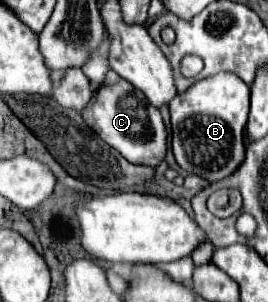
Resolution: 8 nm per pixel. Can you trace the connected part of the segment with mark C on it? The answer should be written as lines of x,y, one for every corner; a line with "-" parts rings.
108,72
104,84
94,92
92,100
82,110
84,122
114,150
118,150
128,162
158,166
166,156
166,128
160,116
160,110
150,106
146,96
136,90
128,80
116,76
116,72

